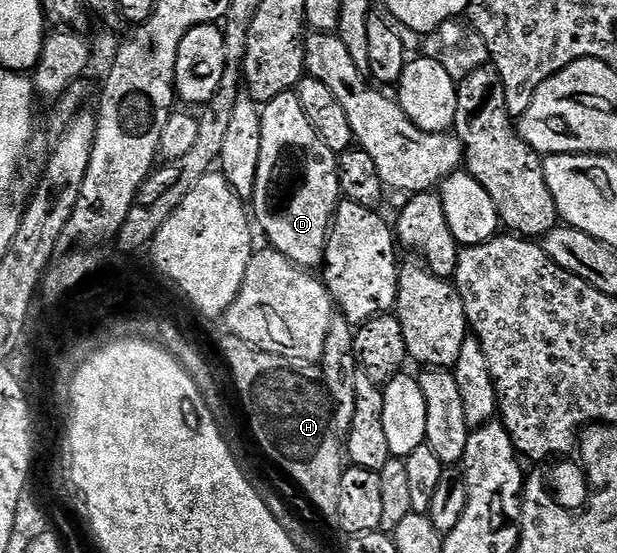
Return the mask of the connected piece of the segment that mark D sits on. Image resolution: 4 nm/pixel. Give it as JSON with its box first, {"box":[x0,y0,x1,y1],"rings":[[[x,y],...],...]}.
{"box":[255,92,343,268],"rings":[[[295,92],[275,96],[275,100],[264,103],[261,110],[261,155],[257,173],[255,218],[261,221],[269,237],[268,245],[290,258],[297,266],[317,268],[325,261],[325,246],[329,243],[337,207],[343,198],[338,159],[338,155],[333,154],[327,144],[323,144],[311,120],[307,120],[307,112],[303,112],[303,104]]]}

